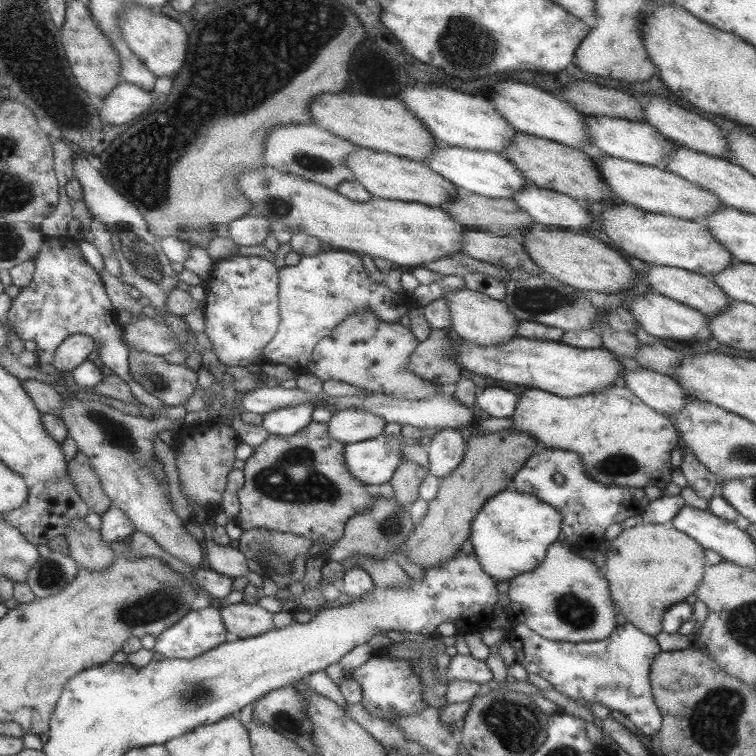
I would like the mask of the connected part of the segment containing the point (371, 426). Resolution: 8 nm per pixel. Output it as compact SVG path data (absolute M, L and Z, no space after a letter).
M354 407L338 410L327 423L330 437L344 444L380 436L387 424L384 418Z

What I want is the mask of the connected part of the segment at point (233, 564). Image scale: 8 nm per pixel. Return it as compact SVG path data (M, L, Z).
M209 537L206 538L203 545L212 570L232 578L246 577L250 572L248 559L238 547L221 546Z

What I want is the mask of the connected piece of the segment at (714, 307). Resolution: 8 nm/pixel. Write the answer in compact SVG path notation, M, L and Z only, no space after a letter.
M652 265L646 270L650 290L681 302L706 316L722 311L732 299L712 278L674 266Z

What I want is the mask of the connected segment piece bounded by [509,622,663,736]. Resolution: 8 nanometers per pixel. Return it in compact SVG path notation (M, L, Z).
M516 624L512 625L509 642L514 647L516 661L522 664L528 673L533 672L548 680L560 694L565 694L585 706L589 706L588 703L604 704L614 715L624 713L636 726L639 734L652 736L661 729L663 716L651 691L650 667L662 650L656 637L642 632L634 624L618 624L612 634L601 641L577 643L546 639L528 626Z

